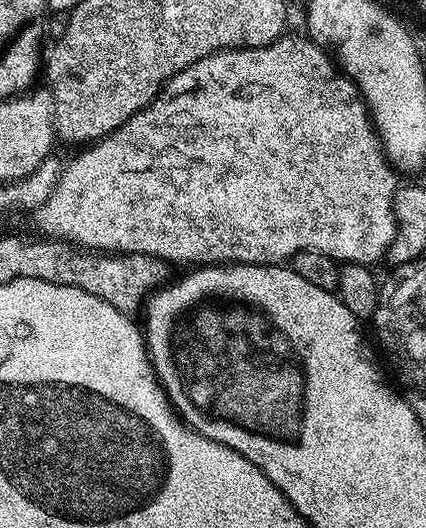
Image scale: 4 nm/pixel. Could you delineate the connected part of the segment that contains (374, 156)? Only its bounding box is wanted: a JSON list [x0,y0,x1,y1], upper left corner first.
[33,34,400,266]

